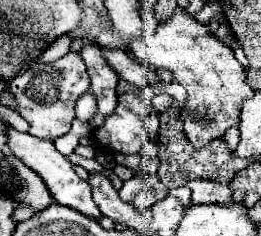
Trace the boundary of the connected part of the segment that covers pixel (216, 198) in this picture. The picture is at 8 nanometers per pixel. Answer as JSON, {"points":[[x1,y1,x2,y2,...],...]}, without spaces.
{"points":[[191,180,187,184,191,190,191,204,231,204,231,190,219,182,207,180]]}

